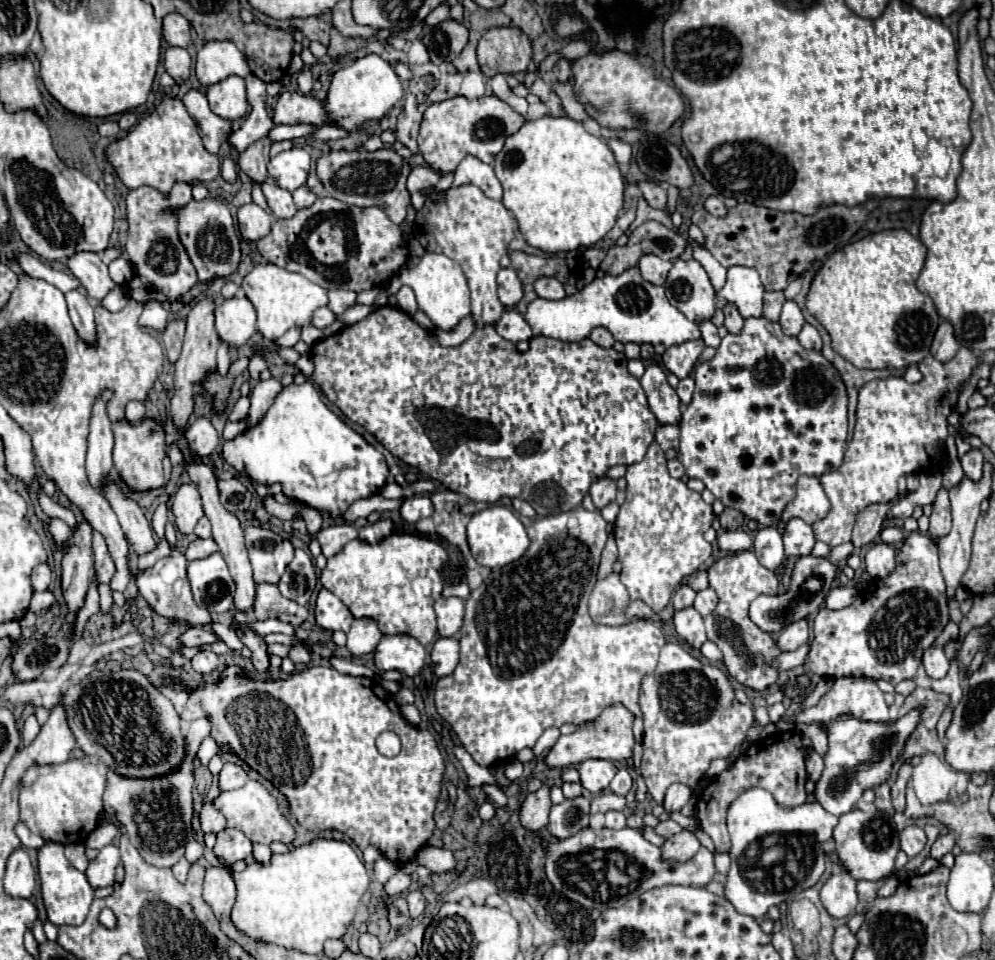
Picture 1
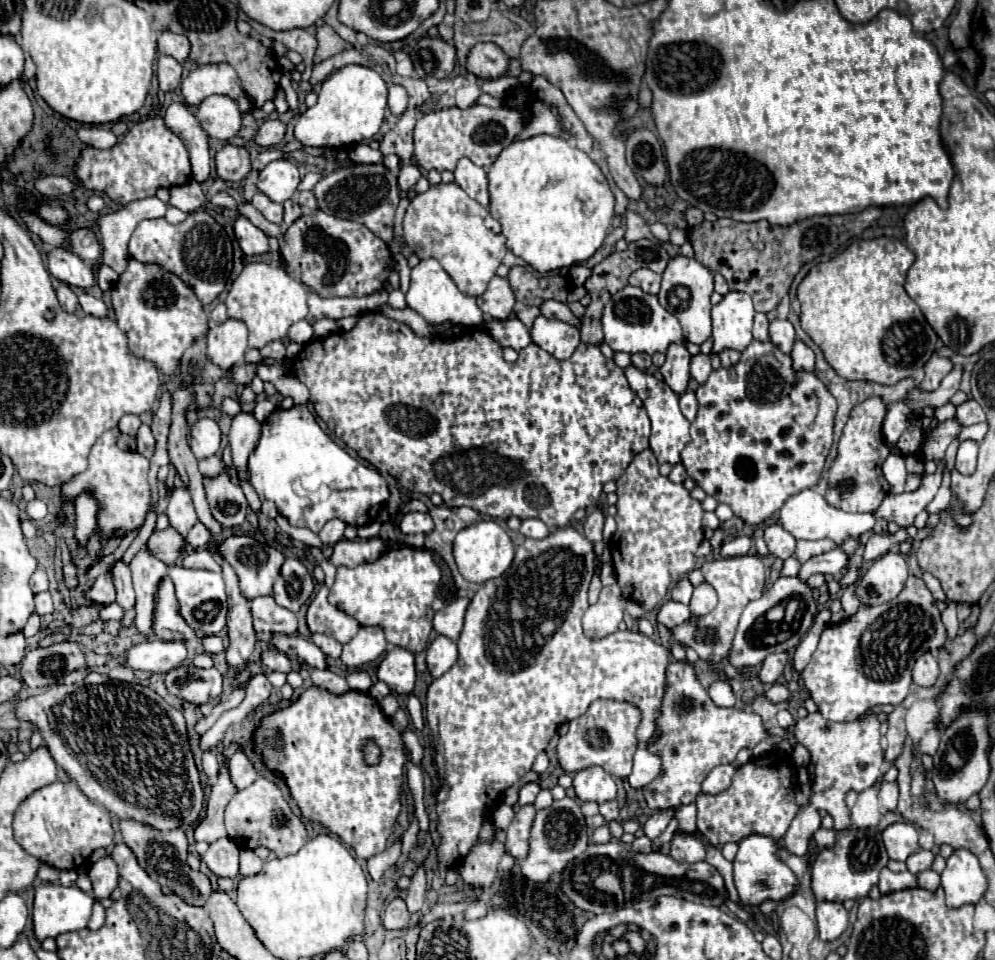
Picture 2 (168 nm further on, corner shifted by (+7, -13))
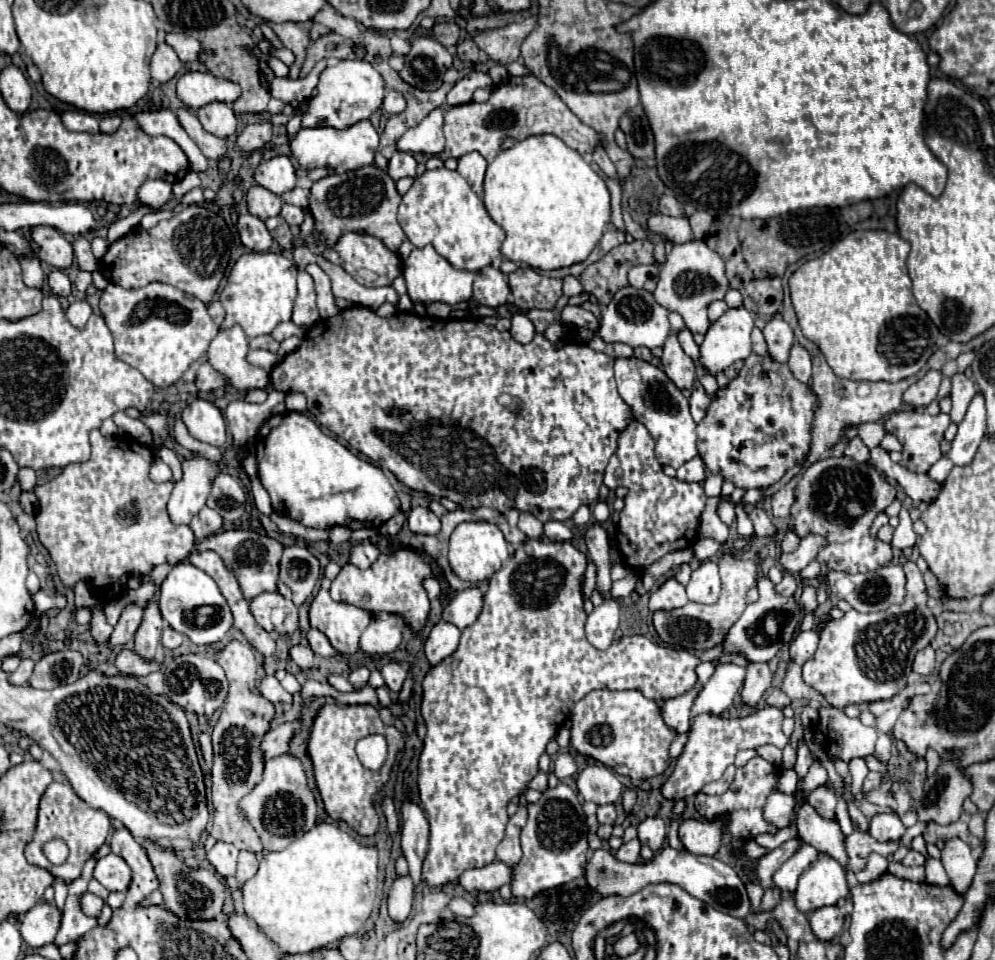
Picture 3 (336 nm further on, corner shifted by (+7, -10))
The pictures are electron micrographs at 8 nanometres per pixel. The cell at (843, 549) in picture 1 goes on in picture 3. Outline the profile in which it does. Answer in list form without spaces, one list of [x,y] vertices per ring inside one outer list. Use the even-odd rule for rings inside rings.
[[[805,587],[803,593],[801,593],[799,603],[803,605],[805,613],[815,613],[815,609],[817,609],[817,591],[815,591],[815,587]]]

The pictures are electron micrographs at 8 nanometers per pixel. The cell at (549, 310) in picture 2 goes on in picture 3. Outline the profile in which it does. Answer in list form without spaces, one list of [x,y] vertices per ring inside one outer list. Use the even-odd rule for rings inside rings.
[[[567,305],[561,311],[561,321],[577,325],[577,327],[587,327],[591,331],[599,331],[599,317],[595,317],[591,311],[585,311],[583,307]]]

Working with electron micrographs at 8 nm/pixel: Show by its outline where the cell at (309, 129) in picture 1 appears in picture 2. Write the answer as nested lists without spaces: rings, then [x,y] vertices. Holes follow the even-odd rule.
[[[347,66],[333,72],[319,90],[319,100],[313,108],[307,108],[297,124],[295,138],[303,146],[329,146],[329,148],[349,148],[359,142],[371,140],[385,118],[387,108],[387,84],[373,68]]]

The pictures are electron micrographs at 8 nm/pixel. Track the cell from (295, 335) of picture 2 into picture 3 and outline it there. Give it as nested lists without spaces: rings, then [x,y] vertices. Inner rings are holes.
[[[293,321],[279,323],[279,325],[273,329],[273,333],[271,333],[271,337],[273,337],[275,341],[283,341],[283,339],[287,339],[287,337],[291,337],[291,335],[303,337],[303,331],[301,331]]]

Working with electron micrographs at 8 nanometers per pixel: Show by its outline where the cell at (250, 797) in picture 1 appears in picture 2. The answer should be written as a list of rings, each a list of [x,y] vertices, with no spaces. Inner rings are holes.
[[[259,778],[249,788],[235,794],[235,798],[225,808],[225,828],[229,838],[239,848],[255,850],[259,846],[265,846],[279,858],[295,854],[307,842],[307,830],[301,822],[299,812],[287,804],[279,784],[267,778]]]

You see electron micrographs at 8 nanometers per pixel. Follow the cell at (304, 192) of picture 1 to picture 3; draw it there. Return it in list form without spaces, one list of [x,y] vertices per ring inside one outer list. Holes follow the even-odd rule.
[[[285,203],[279,215],[281,215],[281,217],[283,217],[291,227],[293,227],[293,225],[301,225],[301,223],[303,223],[303,209],[301,209],[301,207],[295,207],[295,205]]]

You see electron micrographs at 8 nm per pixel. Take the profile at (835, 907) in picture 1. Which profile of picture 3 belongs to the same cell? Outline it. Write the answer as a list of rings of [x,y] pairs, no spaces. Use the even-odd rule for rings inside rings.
[[[835,905],[815,909],[809,915],[811,931],[819,941],[831,941],[833,937],[837,937],[841,933],[841,929],[843,929],[843,921],[845,921],[845,915]]]

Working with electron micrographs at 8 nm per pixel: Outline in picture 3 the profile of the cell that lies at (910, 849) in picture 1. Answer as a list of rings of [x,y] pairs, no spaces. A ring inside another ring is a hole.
[[[879,813],[869,823],[869,833],[873,839],[885,843],[885,841],[897,841],[905,835],[905,825],[897,817],[897,813]]]

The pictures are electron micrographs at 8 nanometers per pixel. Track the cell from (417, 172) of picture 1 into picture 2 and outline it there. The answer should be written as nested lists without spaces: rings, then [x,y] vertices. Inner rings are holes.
[[[415,164],[403,166],[401,172],[399,172],[399,188],[403,192],[407,192],[407,190],[411,190],[419,182],[419,178],[421,178],[421,172],[419,172],[419,168]]]

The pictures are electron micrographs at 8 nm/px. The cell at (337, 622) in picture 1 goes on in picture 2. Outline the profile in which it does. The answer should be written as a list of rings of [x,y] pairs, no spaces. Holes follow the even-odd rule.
[[[323,586],[317,596],[313,598],[313,602],[307,608],[307,626],[309,630],[321,632],[321,634],[331,634],[335,640],[339,640],[341,644],[347,644],[347,640],[351,640],[351,636],[355,636],[355,632],[361,628],[359,622],[355,622],[355,618],[347,616],[345,612],[337,610],[335,606],[331,606],[327,602],[327,586]]]

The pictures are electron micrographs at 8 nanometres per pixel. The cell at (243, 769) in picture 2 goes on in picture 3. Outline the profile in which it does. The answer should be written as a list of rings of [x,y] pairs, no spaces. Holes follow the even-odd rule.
[[[295,719],[291,723],[283,723],[277,729],[271,729],[267,733],[267,737],[263,739],[263,755],[265,759],[283,755],[289,751],[289,743],[291,739],[301,731],[301,721]]]

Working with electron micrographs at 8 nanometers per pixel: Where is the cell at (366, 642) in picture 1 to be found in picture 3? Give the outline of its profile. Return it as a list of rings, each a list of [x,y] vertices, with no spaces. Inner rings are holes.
[[[377,613],[371,625],[363,631],[361,649],[369,655],[385,655],[399,647],[407,625],[401,615]]]

